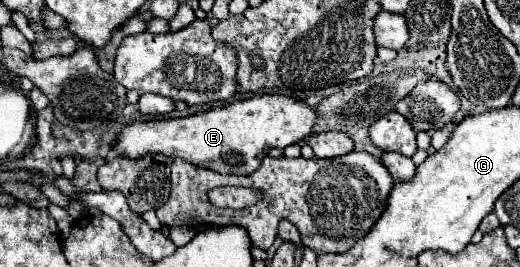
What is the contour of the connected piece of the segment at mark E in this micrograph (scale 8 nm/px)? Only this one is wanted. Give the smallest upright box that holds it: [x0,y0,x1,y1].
[114,94,316,176]

